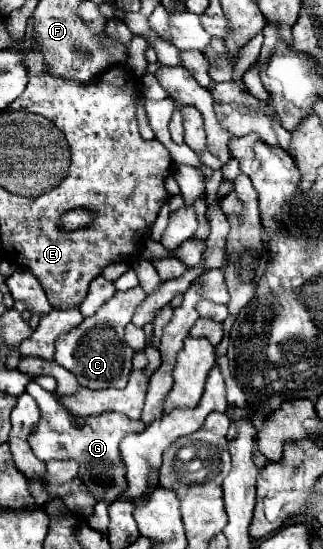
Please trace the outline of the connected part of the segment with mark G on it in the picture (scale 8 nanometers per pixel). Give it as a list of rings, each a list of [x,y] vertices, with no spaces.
[[[30,381],[26,385],[26,393],[30,393],[38,407],[40,407],[40,421],[34,429],[34,433],[28,437],[28,443],[34,451],[34,455],[48,463],[54,459],[74,459],[80,465],[84,465],[84,483],[88,483],[88,489],[96,495],[96,499],[104,499],[108,505],[118,499],[120,491],[126,487],[126,477],[124,477],[124,467],[118,457],[118,445],[124,435],[128,433],[140,433],[144,431],[142,421],[132,421],[126,415],[120,413],[102,413],[96,417],[88,417],[84,421],[84,427],[78,427],[72,423],[70,413],[60,407],[60,401],[46,389],[42,389],[36,381]]]

